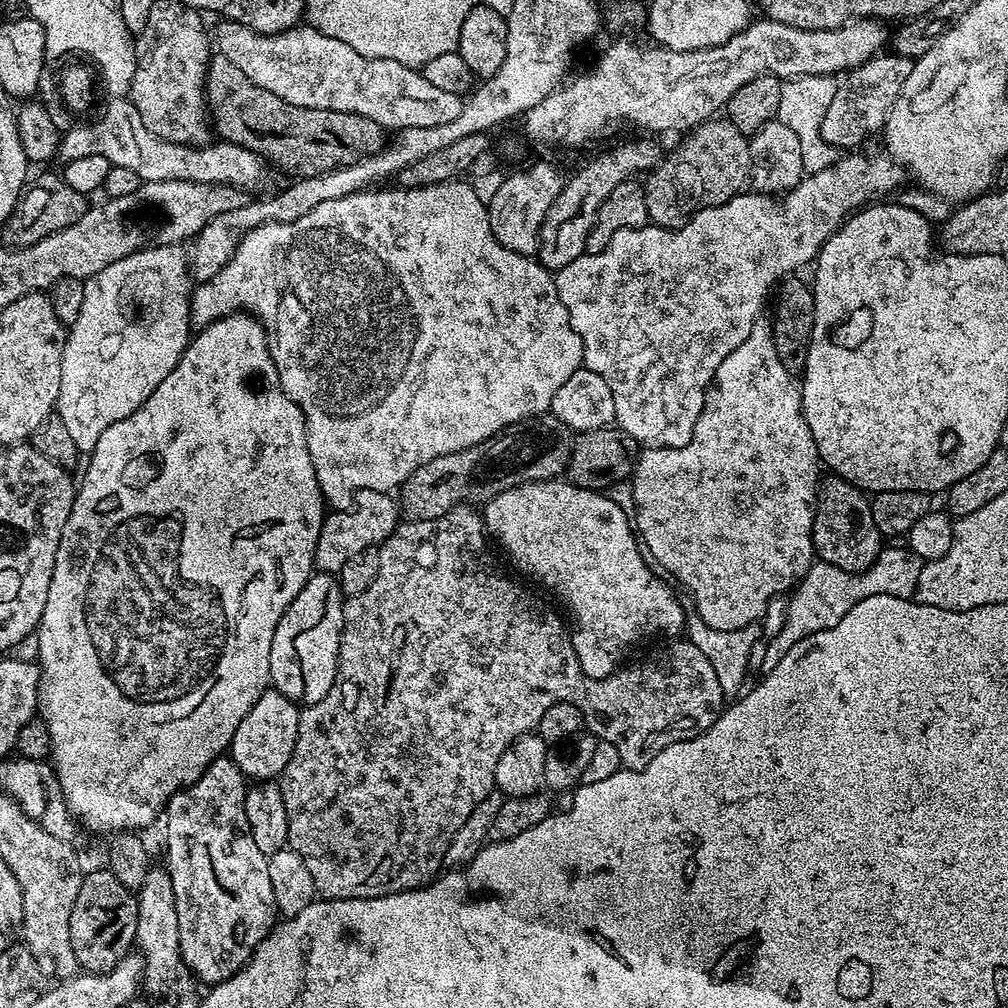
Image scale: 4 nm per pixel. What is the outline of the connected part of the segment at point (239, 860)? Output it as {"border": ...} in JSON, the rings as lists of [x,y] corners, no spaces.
{"border":[[[225,754],[218,757],[210,766],[204,768],[203,774],[190,785],[189,788],[182,788],[168,799],[166,805],[166,817],[168,816],[168,825],[164,832],[168,835],[168,861],[166,867],[170,874],[170,882],[174,882],[174,906],[178,910],[178,938],[180,939],[180,959],[183,967],[188,968],[204,983],[204,986],[221,984],[226,982],[238,970],[247,966],[252,959],[256,947],[267,938],[268,933],[276,927],[278,923],[278,913],[276,903],[274,902],[274,886],[270,886],[270,870],[268,869],[268,857],[258,850],[254,843],[254,838],[250,835],[250,822],[246,822],[246,794],[248,793],[248,784],[244,771],[234,763],[231,755]]]}

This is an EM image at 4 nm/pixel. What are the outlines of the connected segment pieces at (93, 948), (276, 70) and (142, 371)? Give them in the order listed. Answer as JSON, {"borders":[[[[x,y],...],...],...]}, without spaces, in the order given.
{"borders":[[[[107,870],[88,872],[70,911],[70,943],[79,967],[88,974],[108,972],[133,951],[138,930],[138,902],[133,889],[122,886]]],[[[231,18],[221,19],[219,23],[216,36],[214,32],[214,44],[218,52],[230,58],[250,81],[294,106],[362,114],[366,118],[374,118],[374,122],[378,122],[385,130],[399,130],[404,127],[430,127],[454,122],[465,103],[459,95],[438,90],[426,80],[420,70],[410,68],[402,62],[366,58],[358,54],[358,50],[346,46],[346,42],[338,42],[338,38],[330,38],[316,28],[297,26],[286,32],[262,36]]],[[[163,245],[144,248],[142,251],[118,258],[104,270],[98,270],[90,279],[83,281],[80,292],[80,309],[76,312],[76,321],[67,329],[62,354],[62,386],[58,390],[58,402],[55,411],[59,416],[68,416],[60,420],[68,424],[66,431],[72,432],[70,438],[80,432],[88,436],[88,454],[98,446],[98,438],[114,422],[130,418],[158,390],[158,385],[178,366],[184,348],[190,339],[190,321],[192,318],[192,293],[194,282],[191,278],[187,253],[179,245]]]]}

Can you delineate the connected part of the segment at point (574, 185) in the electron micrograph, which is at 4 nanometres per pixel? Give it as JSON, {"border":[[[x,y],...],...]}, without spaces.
{"border":[[[632,140],[629,144],[620,144],[593,160],[588,160],[573,176],[569,175],[564,181],[558,198],[546,210],[546,218],[542,222],[540,237],[536,243],[535,259],[540,261],[542,267],[555,274],[562,266],[570,266],[574,258],[584,255],[586,238],[596,221],[598,210],[606,198],[624,180],[633,179],[637,174],[647,173],[656,167],[661,159],[662,152],[659,152],[648,140]]]}

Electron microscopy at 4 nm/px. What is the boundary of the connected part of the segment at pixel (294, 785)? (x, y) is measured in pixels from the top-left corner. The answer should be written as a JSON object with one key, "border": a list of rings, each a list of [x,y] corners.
{"border":[[[472,506],[451,508],[442,514],[442,518],[401,522],[396,525],[390,538],[379,545],[378,574],[374,574],[374,582],[370,582],[362,594],[349,596],[344,601],[344,633],[340,639],[336,681],[321,701],[300,708],[294,754],[290,754],[290,762],[286,762],[278,777],[282,802],[286,802],[288,847],[295,850],[302,862],[306,862],[317,893],[325,900],[378,898],[395,892],[409,892],[412,888],[422,888],[425,884],[432,883],[444,868],[450,838],[458,834],[458,829],[464,825],[466,818],[470,818],[474,806],[478,806],[482,798],[494,791],[494,770],[498,766],[498,758],[502,758],[504,751],[516,739],[535,730],[542,714],[546,714],[550,706],[578,706],[578,710],[582,710],[585,729],[597,740],[610,742],[610,746],[618,750],[621,765],[633,772],[641,772],[650,766],[650,762],[654,762],[654,758],[658,758],[666,746],[693,740],[695,736],[710,730],[710,726],[714,726],[726,707],[722,689],[718,686],[718,677],[714,674],[709,659],[687,638],[673,639],[665,643],[668,645],[661,652],[656,652],[629,668],[621,667],[601,680],[587,676],[578,662],[569,629],[564,629],[559,614],[546,601],[539,600],[530,589],[523,588],[518,581],[504,576],[503,570],[496,565],[495,558],[484,552],[484,540],[486,541],[484,517]]]}

